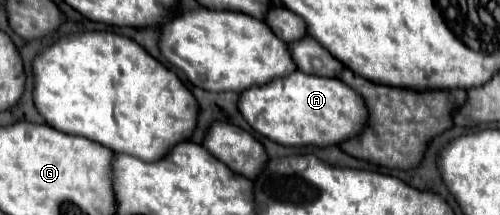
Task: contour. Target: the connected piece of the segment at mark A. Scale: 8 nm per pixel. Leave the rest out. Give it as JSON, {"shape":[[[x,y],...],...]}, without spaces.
{"shape":[[[293,72],[287,78],[277,78],[271,84],[249,88],[239,98],[239,110],[253,130],[283,146],[337,146],[343,140],[355,138],[365,130],[367,106],[365,100],[337,78],[321,78]]]}

